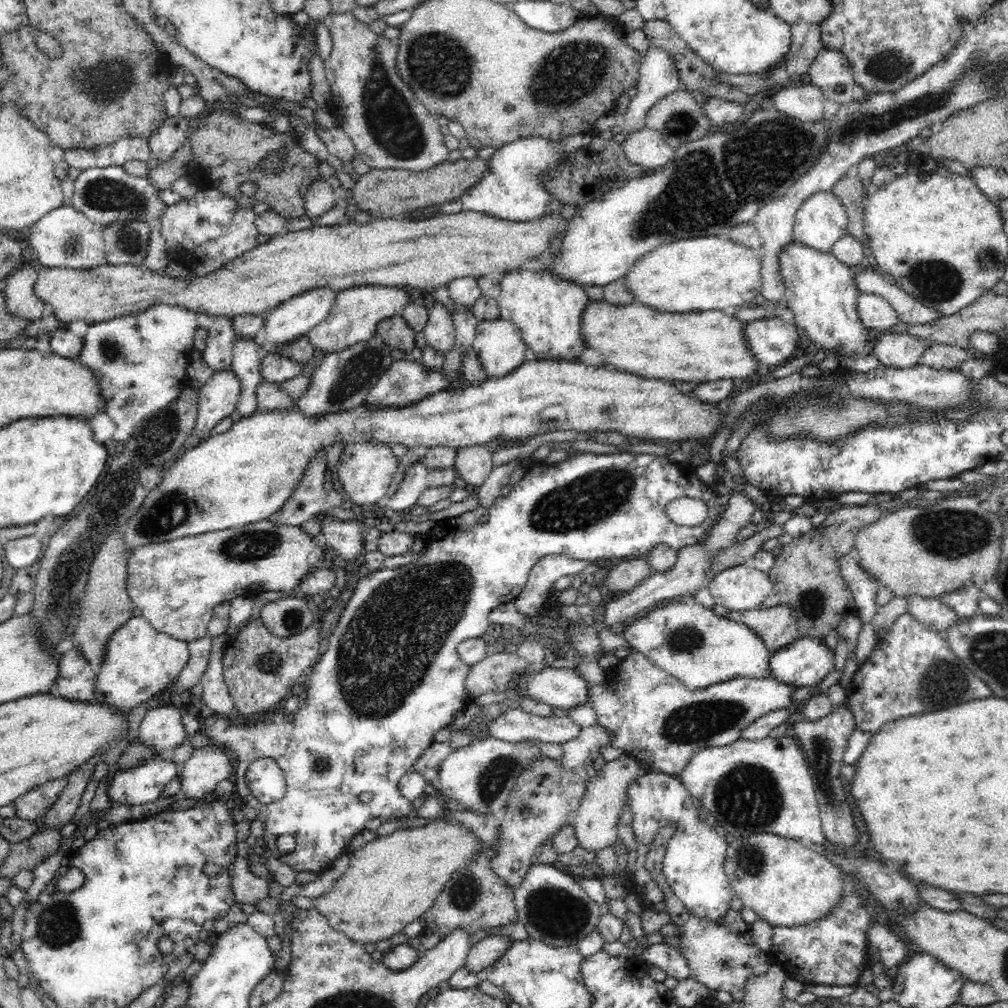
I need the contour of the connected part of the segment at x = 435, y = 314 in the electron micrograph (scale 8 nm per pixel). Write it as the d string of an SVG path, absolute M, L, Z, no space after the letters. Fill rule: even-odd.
M436 301L428 308L428 320L422 330L427 345L438 351L450 352L455 345L455 324L446 305Z

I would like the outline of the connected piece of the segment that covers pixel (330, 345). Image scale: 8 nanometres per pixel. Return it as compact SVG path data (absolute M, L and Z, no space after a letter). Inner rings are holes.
M382 285L355 286L337 293L334 306L330 312L314 325L307 338L315 350L324 354L334 354L352 347L356 343L364 343L377 334L377 324L400 311L412 300L412 296L403 288L392 288Z

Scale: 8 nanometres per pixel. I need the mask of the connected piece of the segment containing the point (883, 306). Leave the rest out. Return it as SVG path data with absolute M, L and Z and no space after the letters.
M859 293L857 312L865 327L878 333L890 330L899 321L893 306L886 299L872 293Z

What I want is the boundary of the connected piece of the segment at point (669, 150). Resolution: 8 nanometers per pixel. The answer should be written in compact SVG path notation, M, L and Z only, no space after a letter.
M644 127L625 138L623 151L632 164L648 171L668 164L673 159L675 149L664 140L662 133Z

